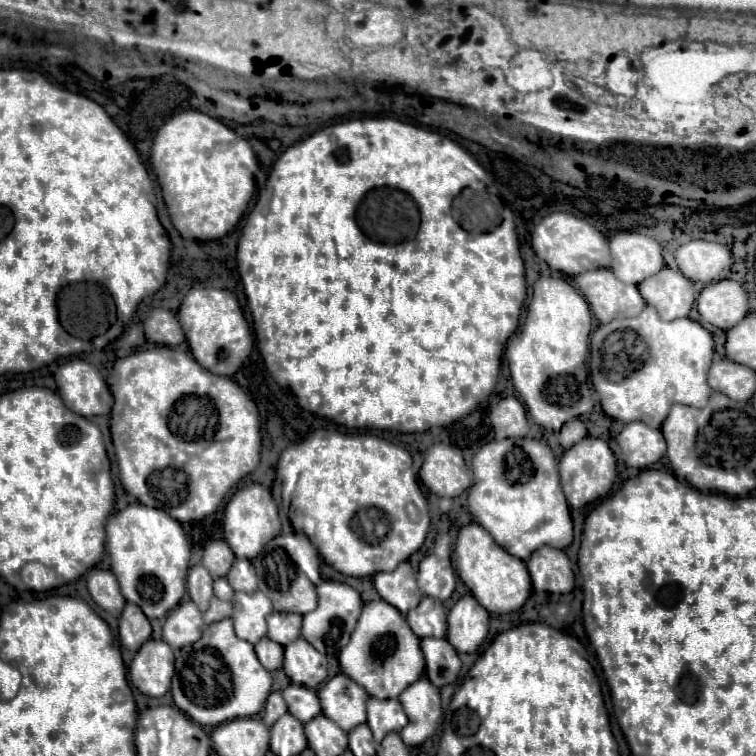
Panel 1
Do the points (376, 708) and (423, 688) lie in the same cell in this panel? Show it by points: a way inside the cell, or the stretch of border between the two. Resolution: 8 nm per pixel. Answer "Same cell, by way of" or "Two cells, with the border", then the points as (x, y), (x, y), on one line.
Two cells, with the border (399, 698), (399, 701), (402, 703), (403, 709), (406, 711), (408, 717), (408, 725), (400, 732)

